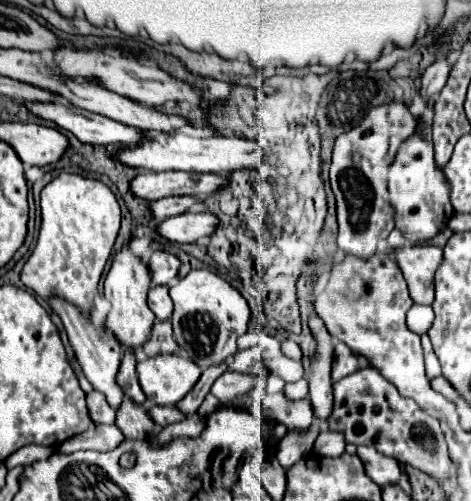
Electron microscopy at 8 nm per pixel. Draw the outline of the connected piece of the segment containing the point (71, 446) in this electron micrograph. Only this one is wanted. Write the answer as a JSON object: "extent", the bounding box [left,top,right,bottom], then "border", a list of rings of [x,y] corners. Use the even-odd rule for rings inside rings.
{"extent":[58,425,124,455],"border":[[[92,425],[88,431],[64,441],[58,447],[58,453],[68,455],[80,449],[96,449],[96,451],[110,451],[124,441],[124,435],[116,425]]]}

